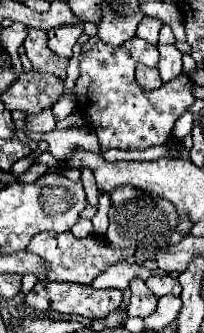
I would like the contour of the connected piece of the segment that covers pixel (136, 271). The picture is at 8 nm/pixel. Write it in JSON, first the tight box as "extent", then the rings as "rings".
{"extent":[89,262,149,290],"rings":[[[117,262],[111,264],[105,272],[101,272],[89,286],[91,288],[119,288],[119,290],[127,290],[129,288],[129,280],[131,278],[141,278],[147,280],[149,278],[149,270],[145,266],[139,264],[129,264],[129,262]]]}

